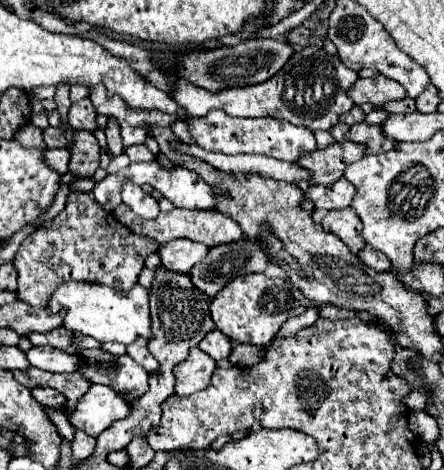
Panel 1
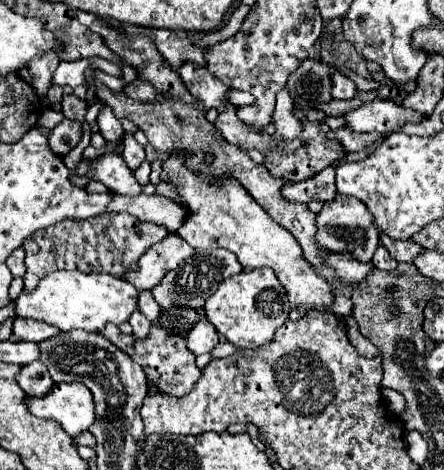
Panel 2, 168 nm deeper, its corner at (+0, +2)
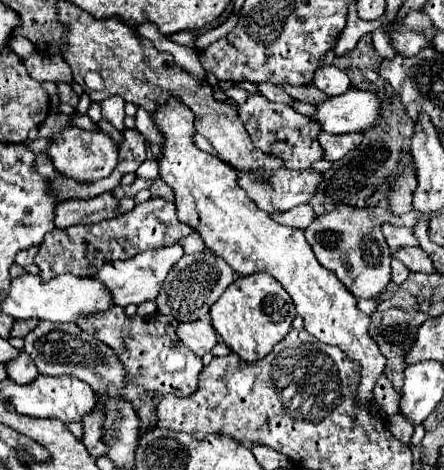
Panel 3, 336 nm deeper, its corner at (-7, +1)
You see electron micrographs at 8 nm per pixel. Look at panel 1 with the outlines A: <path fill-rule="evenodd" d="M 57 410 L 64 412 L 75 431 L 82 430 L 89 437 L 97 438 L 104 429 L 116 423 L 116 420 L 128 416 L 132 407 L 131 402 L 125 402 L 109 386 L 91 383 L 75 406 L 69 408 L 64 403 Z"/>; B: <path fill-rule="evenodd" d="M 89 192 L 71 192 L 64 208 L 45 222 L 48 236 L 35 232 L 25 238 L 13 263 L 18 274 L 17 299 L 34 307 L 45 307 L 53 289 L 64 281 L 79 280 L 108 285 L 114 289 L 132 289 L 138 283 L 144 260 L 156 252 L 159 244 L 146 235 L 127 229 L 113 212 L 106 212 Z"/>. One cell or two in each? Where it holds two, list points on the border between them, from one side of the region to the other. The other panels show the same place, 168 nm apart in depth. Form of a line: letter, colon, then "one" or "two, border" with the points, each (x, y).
A: one
B: one

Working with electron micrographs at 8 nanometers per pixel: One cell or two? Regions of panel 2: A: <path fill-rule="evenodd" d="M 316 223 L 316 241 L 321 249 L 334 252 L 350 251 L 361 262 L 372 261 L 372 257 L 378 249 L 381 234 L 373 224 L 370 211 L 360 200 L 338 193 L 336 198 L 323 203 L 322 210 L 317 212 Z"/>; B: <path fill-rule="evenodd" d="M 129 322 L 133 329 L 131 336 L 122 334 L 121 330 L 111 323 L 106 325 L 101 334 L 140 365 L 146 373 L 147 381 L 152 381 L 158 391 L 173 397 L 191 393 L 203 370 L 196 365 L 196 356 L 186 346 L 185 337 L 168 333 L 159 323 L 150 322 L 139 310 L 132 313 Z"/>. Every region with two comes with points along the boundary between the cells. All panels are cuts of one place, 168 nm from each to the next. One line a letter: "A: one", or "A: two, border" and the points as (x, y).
A: one
B: two, border (153, 324), (149, 328), (147, 336), (143, 339), (136, 339), (130, 336)

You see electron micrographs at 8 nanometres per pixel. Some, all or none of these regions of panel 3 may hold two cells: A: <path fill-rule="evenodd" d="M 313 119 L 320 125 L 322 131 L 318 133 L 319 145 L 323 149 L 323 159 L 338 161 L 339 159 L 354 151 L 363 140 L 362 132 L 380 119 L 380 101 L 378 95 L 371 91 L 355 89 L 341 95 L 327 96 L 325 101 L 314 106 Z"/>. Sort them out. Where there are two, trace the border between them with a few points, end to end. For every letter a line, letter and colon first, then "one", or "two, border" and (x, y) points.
A: two, border (322, 130), (335, 134), (361, 132)

